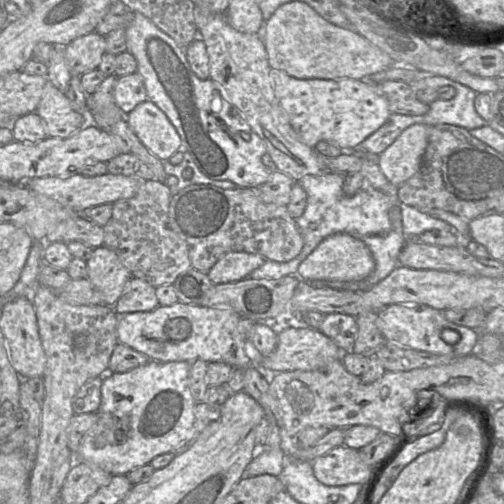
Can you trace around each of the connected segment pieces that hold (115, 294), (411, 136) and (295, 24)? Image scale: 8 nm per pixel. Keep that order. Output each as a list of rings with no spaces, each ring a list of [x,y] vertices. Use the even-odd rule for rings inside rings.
[[[105,246],[93,249],[87,262],[88,279],[101,294],[102,303],[114,307],[133,277],[118,255]]]
[[[423,124],[408,127],[377,156],[380,170],[394,186],[399,187],[419,171],[432,127]]]
[[[292,1],[281,5],[265,22],[264,46],[271,69],[285,72],[296,79],[355,79],[367,80],[370,76],[394,67],[393,59],[375,47],[356,31],[337,27],[324,20],[309,5]]]

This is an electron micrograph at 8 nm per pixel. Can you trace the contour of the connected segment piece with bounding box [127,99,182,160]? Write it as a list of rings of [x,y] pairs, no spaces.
[[[152,101],[138,104],[127,122],[143,145],[160,160],[168,160],[181,149],[181,138],[166,114]]]

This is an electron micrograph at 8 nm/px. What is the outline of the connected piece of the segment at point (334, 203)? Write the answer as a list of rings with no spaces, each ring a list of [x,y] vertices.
[[[327,172],[322,175],[307,175],[298,182],[307,194],[307,204],[302,216],[296,219],[304,245],[294,259],[288,262],[265,262],[252,271],[247,278],[280,279],[296,275],[299,265],[328,236],[337,233],[349,234],[363,241],[370,249],[375,261],[374,271],[360,281],[307,281],[313,288],[332,288],[337,290],[366,291],[385,279],[399,264],[398,256],[408,239],[416,239],[429,230],[451,231],[452,227],[443,220],[434,218],[426,212],[405,205],[386,193],[365,185],[353,196],[343,192],[345,173]]]

